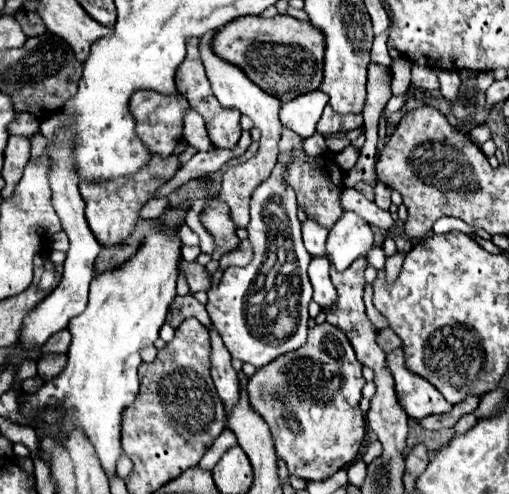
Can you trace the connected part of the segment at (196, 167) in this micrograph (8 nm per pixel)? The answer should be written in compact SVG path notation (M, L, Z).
M242 132L242 138L240 138L240 144L238 148L234 150L220 150L220 148L212 148L208 152L198 152L194 154L194 158L190 162L186 162L166 184L158 188L155 193L155 197L167 197L170 192L174 192L178 186L182 186L184 182L192 180L194 176L198 174L212 174L212 172L218 172L222 168L222 164L226 164L228 160L236 158L236 156L242 156L246 152L246 148L252 144L252 136L250 132Z

